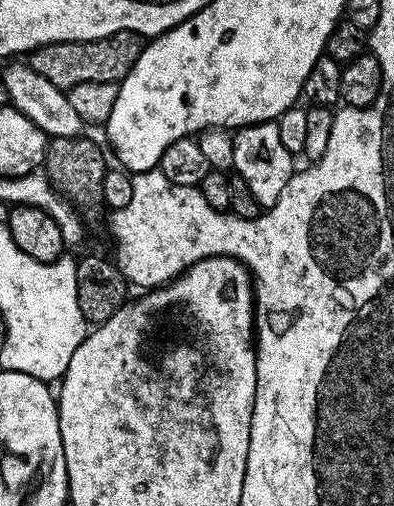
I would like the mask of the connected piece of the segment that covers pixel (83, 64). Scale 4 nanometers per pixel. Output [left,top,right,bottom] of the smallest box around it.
[26,30,146,91]

